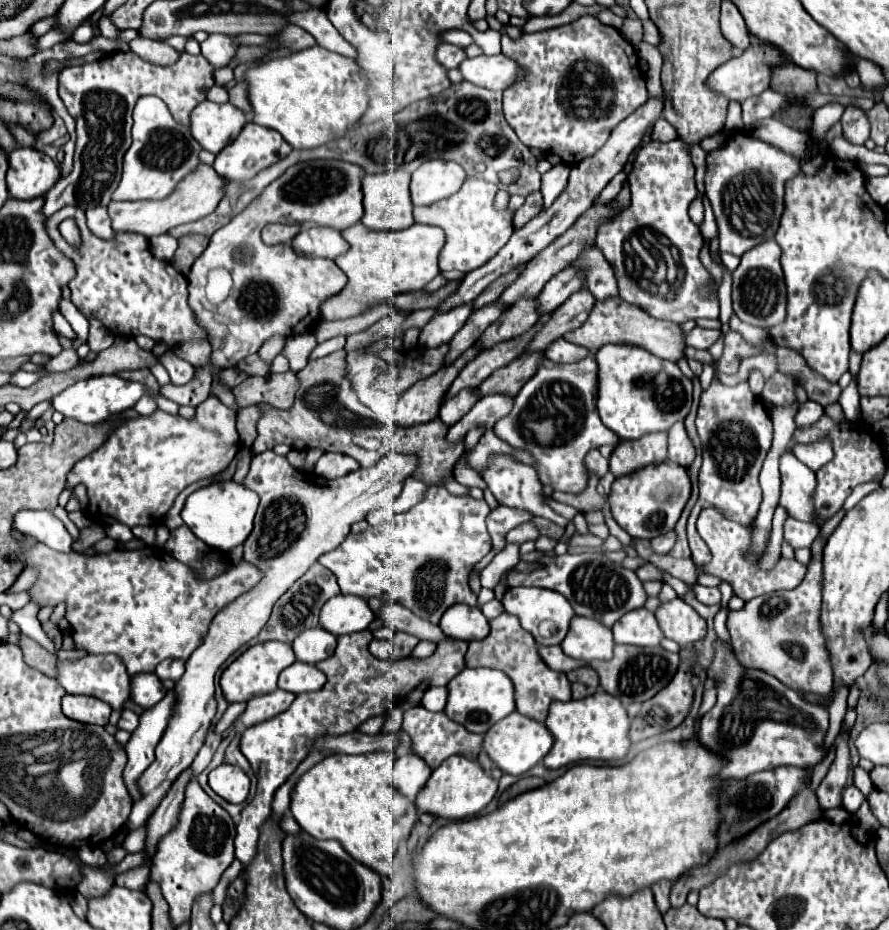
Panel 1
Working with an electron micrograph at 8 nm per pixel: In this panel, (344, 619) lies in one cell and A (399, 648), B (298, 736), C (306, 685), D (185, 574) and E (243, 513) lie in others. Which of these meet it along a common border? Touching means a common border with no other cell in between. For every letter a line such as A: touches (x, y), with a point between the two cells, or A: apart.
A: apart
B: touches (351, 632)
C: apart
D: apart
E: apart

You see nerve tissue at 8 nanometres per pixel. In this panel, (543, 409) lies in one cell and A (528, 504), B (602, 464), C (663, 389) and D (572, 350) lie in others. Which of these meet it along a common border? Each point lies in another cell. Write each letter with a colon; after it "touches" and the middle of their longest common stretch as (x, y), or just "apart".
A: touches (537, 475)
B: touches (584, 457)
C: touches (596, 400)
D: touches (567, 363)

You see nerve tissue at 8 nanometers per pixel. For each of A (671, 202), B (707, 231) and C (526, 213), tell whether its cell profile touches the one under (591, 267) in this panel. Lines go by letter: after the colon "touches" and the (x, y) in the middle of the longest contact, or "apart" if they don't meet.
A: touches (610, 266)
B: apart
C: apart

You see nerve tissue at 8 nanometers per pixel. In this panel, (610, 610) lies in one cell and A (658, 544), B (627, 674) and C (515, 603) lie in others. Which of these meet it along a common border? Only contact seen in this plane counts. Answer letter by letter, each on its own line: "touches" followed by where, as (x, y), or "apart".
A: apart
B: apart
C: touches (548, 588)

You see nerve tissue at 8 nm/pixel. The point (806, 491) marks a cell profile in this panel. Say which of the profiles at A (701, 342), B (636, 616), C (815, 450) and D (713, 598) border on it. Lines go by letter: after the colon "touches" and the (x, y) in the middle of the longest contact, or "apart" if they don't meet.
A: apart
B: apart
C: touches (802, 462)
D: apart

